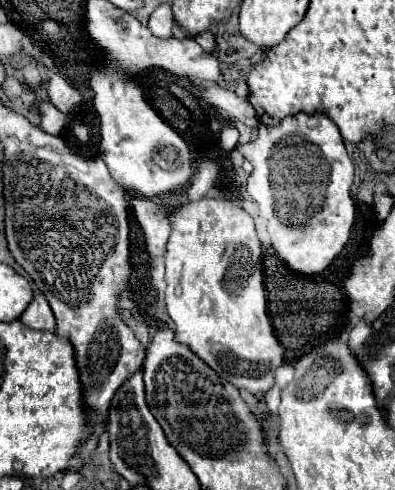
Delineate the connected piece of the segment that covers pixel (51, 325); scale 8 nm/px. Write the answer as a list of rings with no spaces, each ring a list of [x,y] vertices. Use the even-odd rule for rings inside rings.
[[[34,296],[30,306],[22,314],[24,316],[20,320],[24,320],[24,324],[34,330],[56,330],[56,318],[44,296]]]

